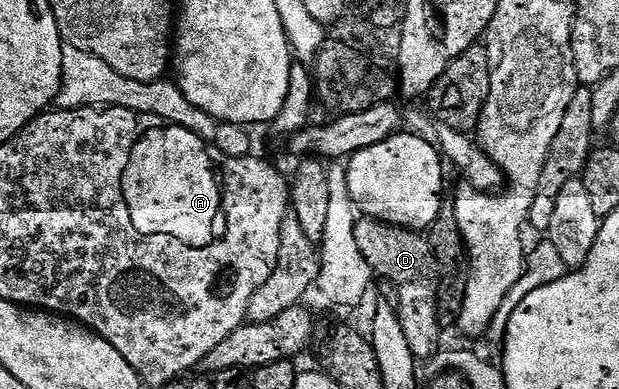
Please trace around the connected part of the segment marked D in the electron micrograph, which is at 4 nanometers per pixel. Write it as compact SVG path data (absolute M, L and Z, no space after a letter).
M362 217L355 222L356 245L360 245L360 253L368 261L371 272L382 279L387 279L398 294L396 310L400 317L400 329L404 329L404 337L408 341L408 349L412 349L415 360L425 361L439 350L438 338L444 331L444 325L438 320L438 262L430 248L430 240L425 234L409 231L407 227L394 227L391 223L382 223L378 219Z

